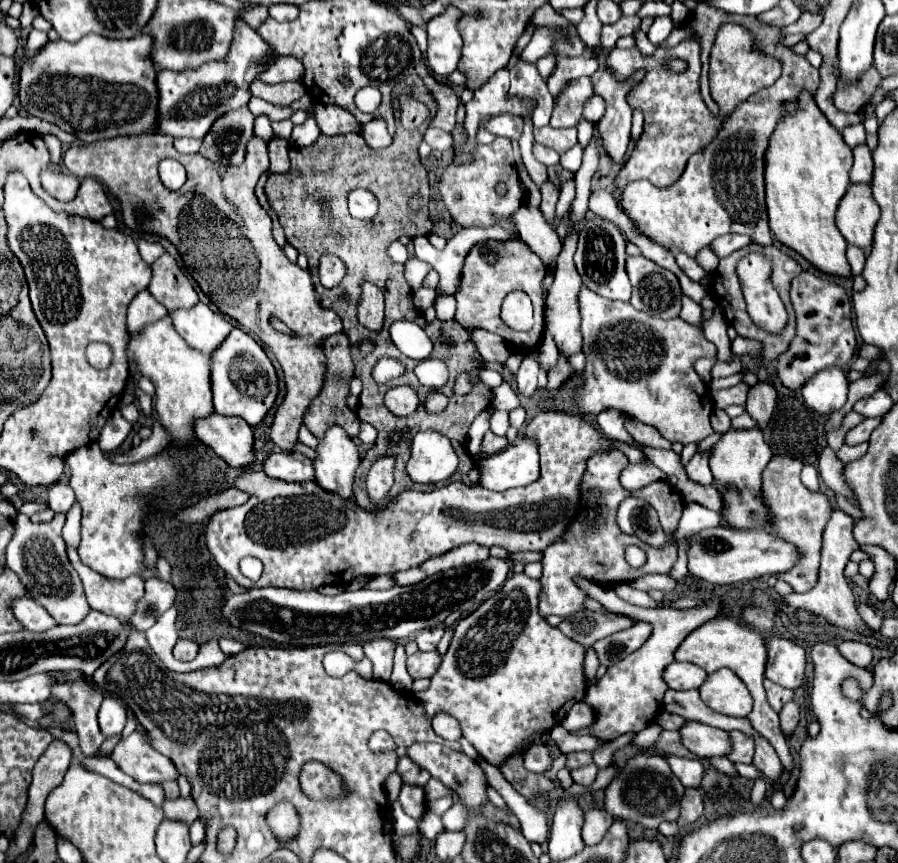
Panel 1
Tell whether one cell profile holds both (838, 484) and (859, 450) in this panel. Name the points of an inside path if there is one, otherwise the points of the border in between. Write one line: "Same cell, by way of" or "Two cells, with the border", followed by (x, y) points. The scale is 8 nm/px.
Two cells, with the border (837, 451), (838, 458), (844, 464)

